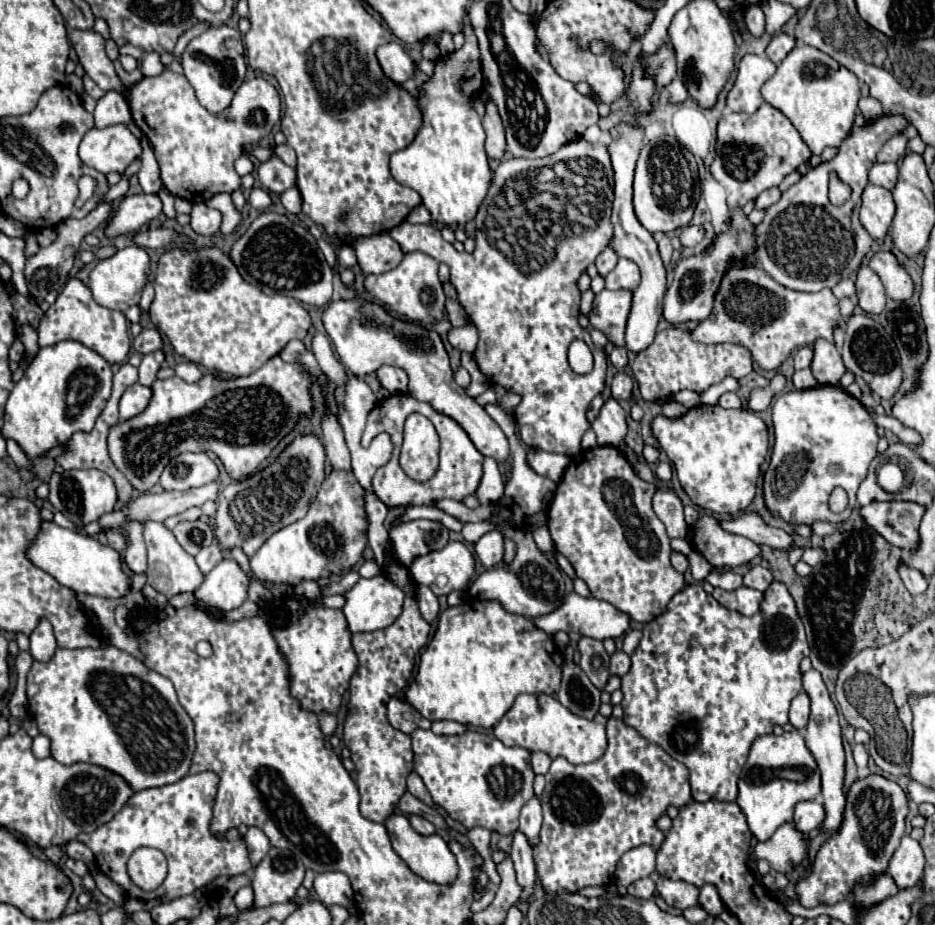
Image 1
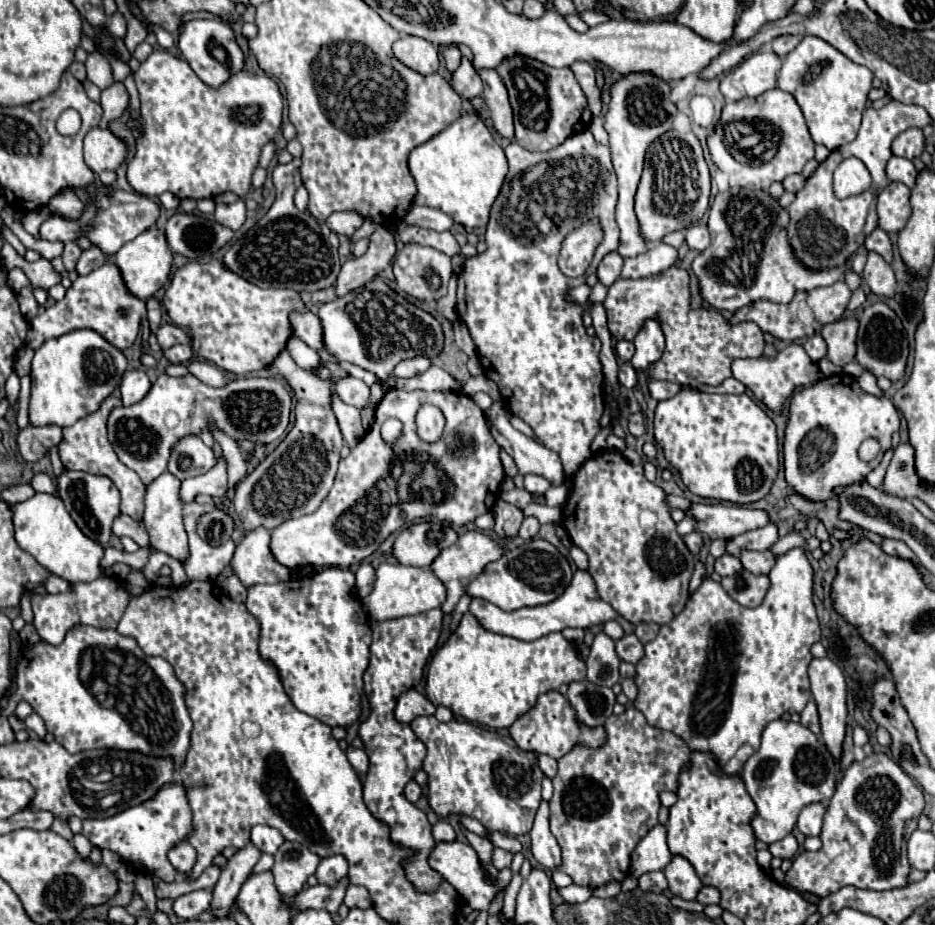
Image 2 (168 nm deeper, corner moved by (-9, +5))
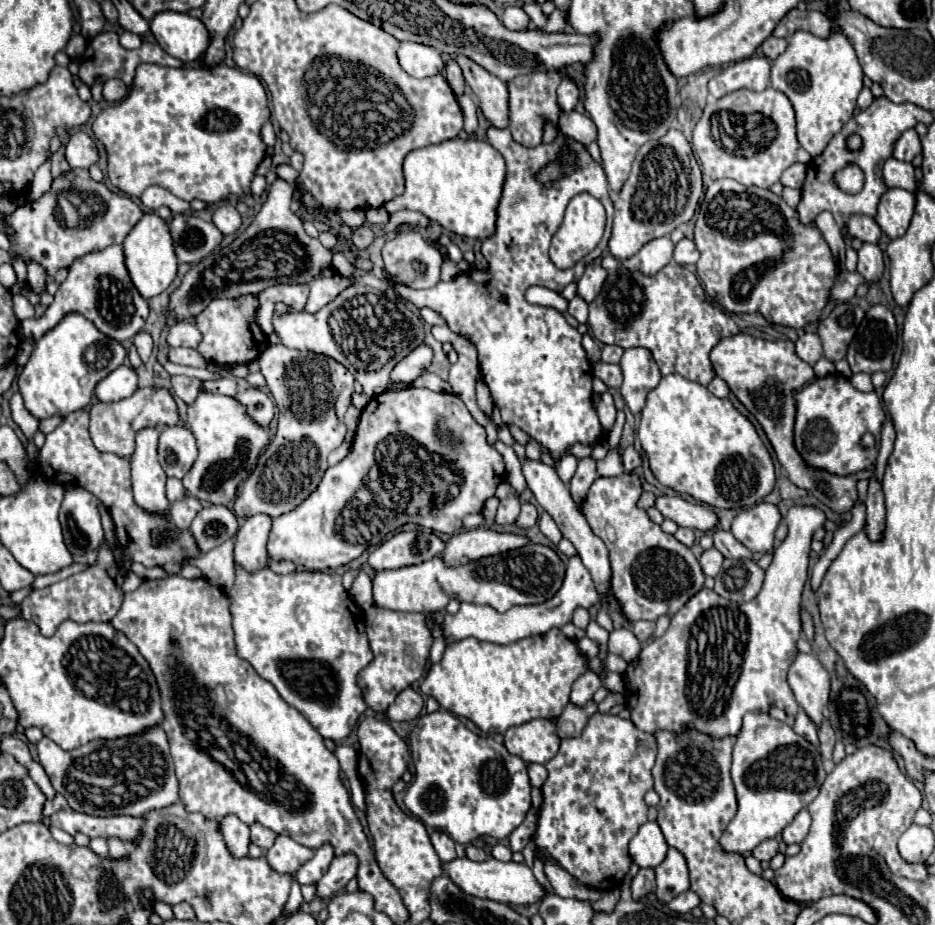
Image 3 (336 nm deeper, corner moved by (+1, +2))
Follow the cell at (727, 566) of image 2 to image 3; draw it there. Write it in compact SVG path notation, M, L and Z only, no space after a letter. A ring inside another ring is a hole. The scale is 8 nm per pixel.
M710 548L710 550L702 552L700 566L702 566L702 570L704 570L706 576L716 576L716 572L720 572L722 560L724 560L724 556L716 548Z

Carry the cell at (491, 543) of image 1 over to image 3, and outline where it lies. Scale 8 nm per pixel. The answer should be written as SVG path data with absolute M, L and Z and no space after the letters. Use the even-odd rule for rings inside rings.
M512 492L508 498L500 500L496 514L496 522L498 524L514 524L516 518L520 514L520 500L518 496Z

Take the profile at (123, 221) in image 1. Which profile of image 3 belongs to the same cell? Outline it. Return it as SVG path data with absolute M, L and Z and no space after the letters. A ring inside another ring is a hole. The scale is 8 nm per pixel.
M70 170L60 178L54 178L52 188L38 200L18 206L6 218L12 228L12 234L8 236L10 254L18 256L26 264L32 260L42 264L50 276L60 268L68 268L76 256L84 256L86 252L108 248L112 244L122 244L140 216L142 210L136 202L132 202L132 198L114 194L102 182L94 182L88 170ZM68 208L74 208L74 212L68 212Z

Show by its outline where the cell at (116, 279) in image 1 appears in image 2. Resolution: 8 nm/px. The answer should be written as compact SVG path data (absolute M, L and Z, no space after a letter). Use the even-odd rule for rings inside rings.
M148 229L146 233L140 233L134 241L128 241L114 257L112 263L120 269L122 281L126 289L138 297L138 299L148 299L152 297L170 277L170 267L172 267L172 251L166 243L166 237L158 229Z

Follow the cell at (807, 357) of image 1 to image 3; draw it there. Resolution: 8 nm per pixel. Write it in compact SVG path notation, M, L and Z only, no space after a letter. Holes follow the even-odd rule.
M806 332L796 340L796 354L808 362L810 366L814 366L820 358L822 358L822 342L818 338L816 332Z

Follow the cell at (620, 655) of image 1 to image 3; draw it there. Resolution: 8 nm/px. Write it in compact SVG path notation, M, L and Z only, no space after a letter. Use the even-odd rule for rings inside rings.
M620 628L620 630L612 630L610 638L608 638L608 652L622 656L626 662L632 662L638 658L642 646L638 642L638 638L632 634L630 628Z

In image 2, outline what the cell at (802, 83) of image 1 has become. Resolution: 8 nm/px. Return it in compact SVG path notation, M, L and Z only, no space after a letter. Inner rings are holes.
M806 35L794 51L784 57L778 73L778 87L790 93L800 105L814 143L836 151L856 137L862 113L866 109L868 91L872 89L872 71L850 61L826 41Z

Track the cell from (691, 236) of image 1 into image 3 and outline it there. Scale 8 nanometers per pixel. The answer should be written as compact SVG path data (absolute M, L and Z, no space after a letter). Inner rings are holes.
M684 238L684 240L680 240L676 244L676 248L674 248L674 262L676 264L680 264L680 266L696 264L698 258L700 258L700 254L698 254L698 248L696 248L696 244L692 240Z

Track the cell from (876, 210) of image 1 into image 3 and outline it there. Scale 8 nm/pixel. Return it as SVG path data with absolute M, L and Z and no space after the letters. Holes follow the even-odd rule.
M890 188L882 200L876 214L876 222L888 238L900 238L910 226L916 206L916 194L900 188Z

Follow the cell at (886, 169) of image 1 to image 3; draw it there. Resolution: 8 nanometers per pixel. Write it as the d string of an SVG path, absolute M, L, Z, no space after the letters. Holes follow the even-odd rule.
M888 158L884 162L884 182L888 188L902 188L902 190L916 190L914 166L910 162L900 162L896 158Z

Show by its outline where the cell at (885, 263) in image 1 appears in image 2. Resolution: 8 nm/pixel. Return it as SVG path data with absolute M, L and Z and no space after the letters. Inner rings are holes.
M876 227L876 229L870 233L870 237L866 239L864 247L866 247L868 251L876 251L878 255L884 257L884 261L886 261L888 265L892 265L892 243L890 243L888 233L882 231L880 227Z

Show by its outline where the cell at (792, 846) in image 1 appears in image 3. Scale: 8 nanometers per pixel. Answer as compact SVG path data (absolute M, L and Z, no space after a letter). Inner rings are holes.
M770 838L770 840L762 842L760 846L756 846L756 848L752 850L752 856L754 856L754 858L758 858L760 862L762 862L762 860L766 860L766 862L768 862L776 852L778 852L778 842L776 842L774 838Z

